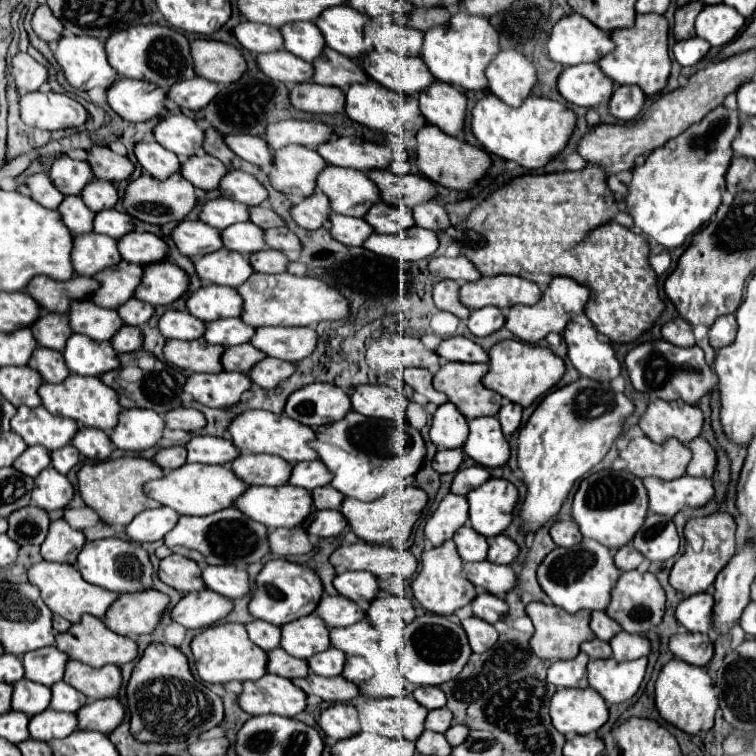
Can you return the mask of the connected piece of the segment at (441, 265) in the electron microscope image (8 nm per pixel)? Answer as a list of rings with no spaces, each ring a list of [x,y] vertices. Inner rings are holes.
[[[463,255],[459,257],[433,257],[429,259],[429,273],[439,279],[453,279],[457,283],[477,281],[481,277],[479,271],[475,271],[473,263],[467,261]]]

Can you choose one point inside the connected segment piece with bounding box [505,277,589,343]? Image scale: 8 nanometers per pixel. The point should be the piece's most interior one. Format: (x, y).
(564, 298)

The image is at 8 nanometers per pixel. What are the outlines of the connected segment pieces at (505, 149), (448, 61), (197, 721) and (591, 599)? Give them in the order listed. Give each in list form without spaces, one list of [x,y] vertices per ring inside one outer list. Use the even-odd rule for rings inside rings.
[[[495,95],[479,99],[471,111],[471,131],[487,153],[515,161],[525,169],[539,169],[555,157],[569,141],[575,127],[575,113],[563,103],[529,95],[521,107],[509,107]]]
[[[457,11],[451,19],[443,25],[435,25],[423,35],[423,49],[421,59],[429,67],[431,75],[439,81],[445,81],[455,87],[463,89],[487,89],[485,67],[499,51],[499,33],[491,27],[489,19],[471,15],[467,11]]]
[[[149,643],[141,655],[127,685],[127,707],[131,715],[131,735],[143,743],[185,741],[191,731],[207,731],[223,719],[219,695],[195,681],[187,657],[177,647],[163,643]]]
[[[583,539],[583,543],[569,549],[553,549],[537,569],[537,581],[543,591],[549,595],[553,605],[567,613],[577,613],[579,609],[605,609],[611,597],[611,587],[619,575],[621,571],[613,563],[613,551],[591,539]]]

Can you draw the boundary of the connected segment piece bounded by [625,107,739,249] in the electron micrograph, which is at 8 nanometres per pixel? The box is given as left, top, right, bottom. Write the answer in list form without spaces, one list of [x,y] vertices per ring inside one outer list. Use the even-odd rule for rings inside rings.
[[[717,107],[699,123],[655,149],[641,167],[633,167],[633,177],[627,185],[629,191],[625,197],[633,229],[667,249],[681,247],[689,235],[697,233],[721,205],[725,171],[733,157],[731,141],[737,131],[739,115],[725,107]]]

